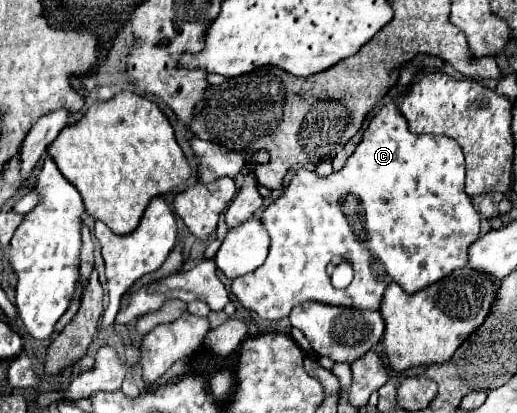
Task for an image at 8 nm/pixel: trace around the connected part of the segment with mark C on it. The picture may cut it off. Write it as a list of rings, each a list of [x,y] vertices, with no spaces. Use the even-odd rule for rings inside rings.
[[[388,103],[380,109],[380,113],[372,119],[372,123],[368,125],[366,133],[364,133],[364,139],[360,141],[358,149],[348,157],[346,165],[342,167],[342,171],[338,173],[332,173],[328,177],[318,177],[314,171],[308,171],[308,169],[298,169],[292,177],[292,181],[282,189],[282,195],[270,203],[264,213],[262,213],[262,225],[264,229],[268,231],[270,235],[270,251],[268,251],[268,257],[266,261],[254,269],[252,273],[246,273],[244,277],[236,277],[236,281],[232,281],[232,293],[236,295],[236,299],[250,311],[258,313],[262,319],[270,319],[270,321],[278,321],[278,319],[284,319],[290,315],[290,311],[304,303],[304,301],[316,301],[316,303],[328,303],[328,305],[338,305],[338,307],[356,307],[356,309],[378,309],[380,307],[380,299],[386,291],[386,287],[390,283],[398,283],[406,293],[416,293],[440,279],[444,279],[448,273],[456,271],[458,267],[462,269],[466,263],[468,263],[468,247],[478,239],[478,233],[480,233],[480,217],[478,217],[478,211],[472,207],[472,201],[470,197],[464,193],[464,155],[462,155],[462,149],[460,145],[454,141],[454,139],[448,139],[448,137],[442,137],[442,135],[416,135],[416,133],[410,133],[408,129],[408,121],[406,117],[398,111],[398,107],[394,103]],[[332,257],[344,257],[352,263],[352,269],[354,269],[354,279],[352,283],[346,287],[346,289],[336,289],[332,283],[330,283],[330,275],[326,271],[326,267],[330,265]]]

